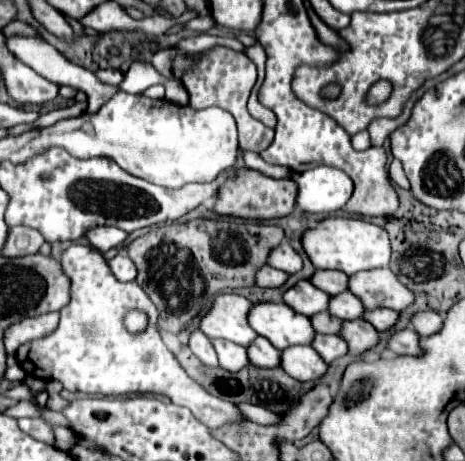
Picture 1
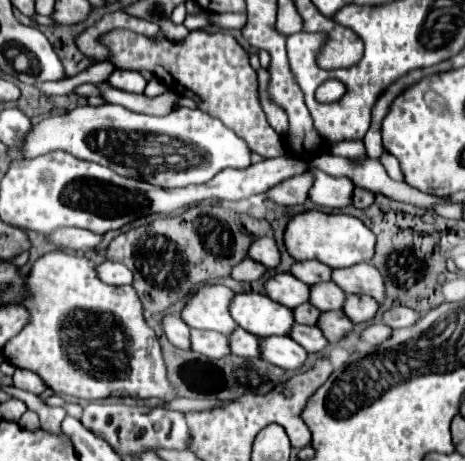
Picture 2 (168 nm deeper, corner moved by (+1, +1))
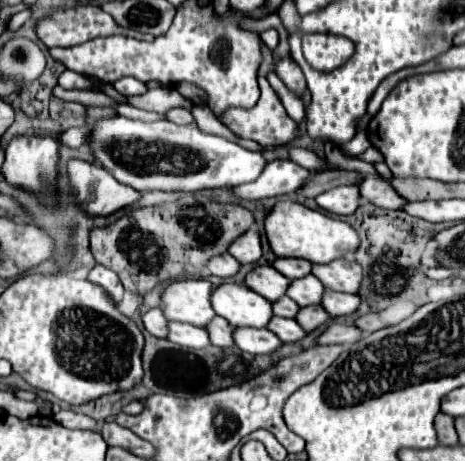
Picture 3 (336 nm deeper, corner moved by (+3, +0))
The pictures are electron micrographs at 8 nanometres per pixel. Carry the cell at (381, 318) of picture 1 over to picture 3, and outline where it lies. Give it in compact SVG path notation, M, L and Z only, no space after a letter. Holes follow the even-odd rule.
M324 291L322 297L322 307L328 311L330 317L342 317L342 315L350 315L358 309L360 305L360 297L358 295L350 295L350 293L338 293L338 291Z

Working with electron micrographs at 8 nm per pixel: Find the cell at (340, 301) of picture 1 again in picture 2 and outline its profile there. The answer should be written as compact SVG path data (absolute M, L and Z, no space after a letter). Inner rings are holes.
M314 284L310 288L310 304L314 304L318 310L328 312L328 310L342 310L342 304L346 300L346 294L334 284Z

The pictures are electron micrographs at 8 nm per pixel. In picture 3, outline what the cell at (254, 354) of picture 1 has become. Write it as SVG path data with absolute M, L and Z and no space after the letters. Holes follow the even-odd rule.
M214 317L212 319L212 325L206 325L204 327L208 331L208 337L210 337L210 343L216 345L216 347L234 347L234 341L232 341L232 327L228 321L224 321L222 317Z

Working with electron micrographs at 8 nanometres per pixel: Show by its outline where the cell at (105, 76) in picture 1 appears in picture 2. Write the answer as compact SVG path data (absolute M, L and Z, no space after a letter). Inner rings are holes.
M116 68L116 70L110 74L108 84L114 86L114 88L118 88L118 90L126 90L126 92L144 92L144 88L146 88L146 78L142 78L140 72Z

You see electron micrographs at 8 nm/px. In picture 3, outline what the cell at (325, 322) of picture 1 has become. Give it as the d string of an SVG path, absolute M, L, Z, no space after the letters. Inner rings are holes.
M284 295L284 297L280 297L280 301L272 303L272 309L274 309L274 315L278 315L278 317L296 317L300 307L290 297Z

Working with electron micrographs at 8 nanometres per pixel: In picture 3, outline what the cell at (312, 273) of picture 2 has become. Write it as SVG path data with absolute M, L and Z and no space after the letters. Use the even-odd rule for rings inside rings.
M276 257L272 267L276 267L288 279L298 279L298 277L304 277L304 275L310 273L312 263L308 263L304 259L294 259L294 257L286 257L286 259Z

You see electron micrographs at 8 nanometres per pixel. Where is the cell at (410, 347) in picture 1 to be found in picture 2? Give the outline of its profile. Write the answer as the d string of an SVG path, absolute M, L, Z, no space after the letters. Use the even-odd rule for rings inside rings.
M372 324L362 332L362 340L376 346L376 344L382 344L382 340L388 340L390 332L392 332L392 328L386 324Z

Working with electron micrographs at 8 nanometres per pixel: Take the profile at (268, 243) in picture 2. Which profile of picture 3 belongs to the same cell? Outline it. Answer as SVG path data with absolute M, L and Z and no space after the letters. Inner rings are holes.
M252 227L252 229L248 229L248 233L242 233L240 237L236 237L236 241L232 241L232 245L228 247L228 253L232 257L236 257L236 261L240 261L240 263L256 263L262 255L260 235L258 235L256 227Z

